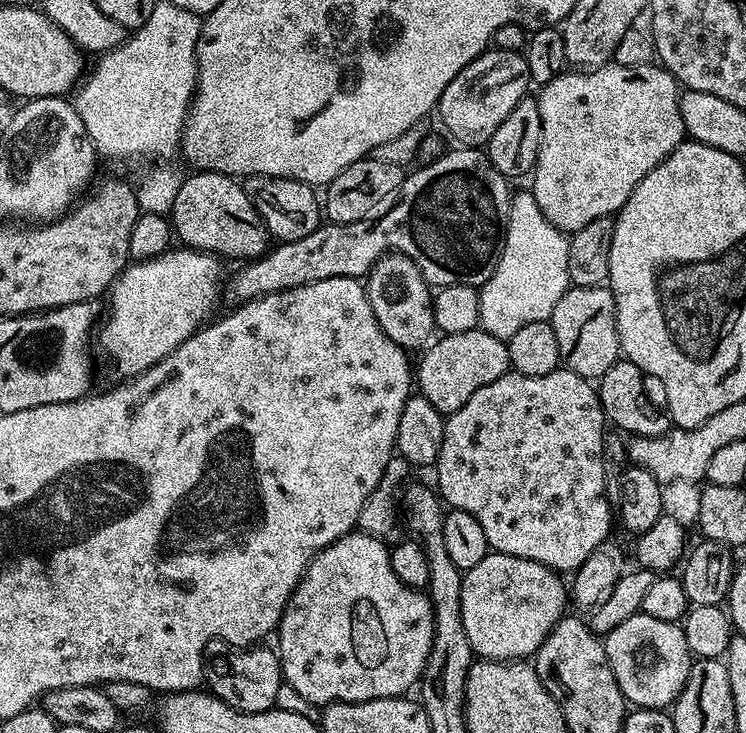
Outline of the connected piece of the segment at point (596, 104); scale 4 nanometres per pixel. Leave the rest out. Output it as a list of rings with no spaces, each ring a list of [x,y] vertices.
[[[609,62],[603,67],[591,70],[565,70],[539,89],[538,103],[542,114],[542,142],[538,150],[536,166],[530,173],[530,181],[532,180],[530,191],[538,202],[538,210],[542,210],[542,214],[546,214],[546,218],[555,228],[559,228],[565,234],[571,234],[582,230],[582,226],[586,226],[586,222],[594,222],[594,218],[615,217],[622,205],[630,198],[630,194],[634,194],[634,186],[638,186],[638,182],[642,182],[642,178],[646,178],[646,174],[650,174],[650,170],[654,170],[654,166],[658,166],[658,162],[662,162],[678,145],[684,143],[686,133],[680,109],[681,91],[682,88],[678,81],[656,62],[636,66]]]

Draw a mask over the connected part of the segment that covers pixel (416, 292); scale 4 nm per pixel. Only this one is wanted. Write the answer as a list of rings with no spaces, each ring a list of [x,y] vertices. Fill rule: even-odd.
[[[390,252],[380,257],[366,277],[370,310],[378,326],[396,345],[405,350],[423,349],[437,331],[432,314],[433,289],[408,256]]]

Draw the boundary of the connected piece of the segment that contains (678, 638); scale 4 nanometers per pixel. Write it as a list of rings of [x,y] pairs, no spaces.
[[[637,614],[626,618],[622,626],[614,626],[604,637],[606,658],[610,662],[610,670],[614,670],[614,678],[622,690],[625,701],[636,708],[667,709],[675,704],[682,686],[686,686],[686,678],[690,674],[694,657],[686,646],[686,634],[679,623],[662,622],[662,618],[650,618]]]

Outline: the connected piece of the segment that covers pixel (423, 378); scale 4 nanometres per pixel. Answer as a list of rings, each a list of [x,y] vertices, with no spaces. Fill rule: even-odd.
[[[477,326],[462,334],[444,334],[433,339],[423,349],[420,364],[414,368],[414,384],[419,395],[434,406],[434,410],[451,414],[457,412],[482,386],[490,386],[494,378],[502,378],[510,371],[507,343]]]

